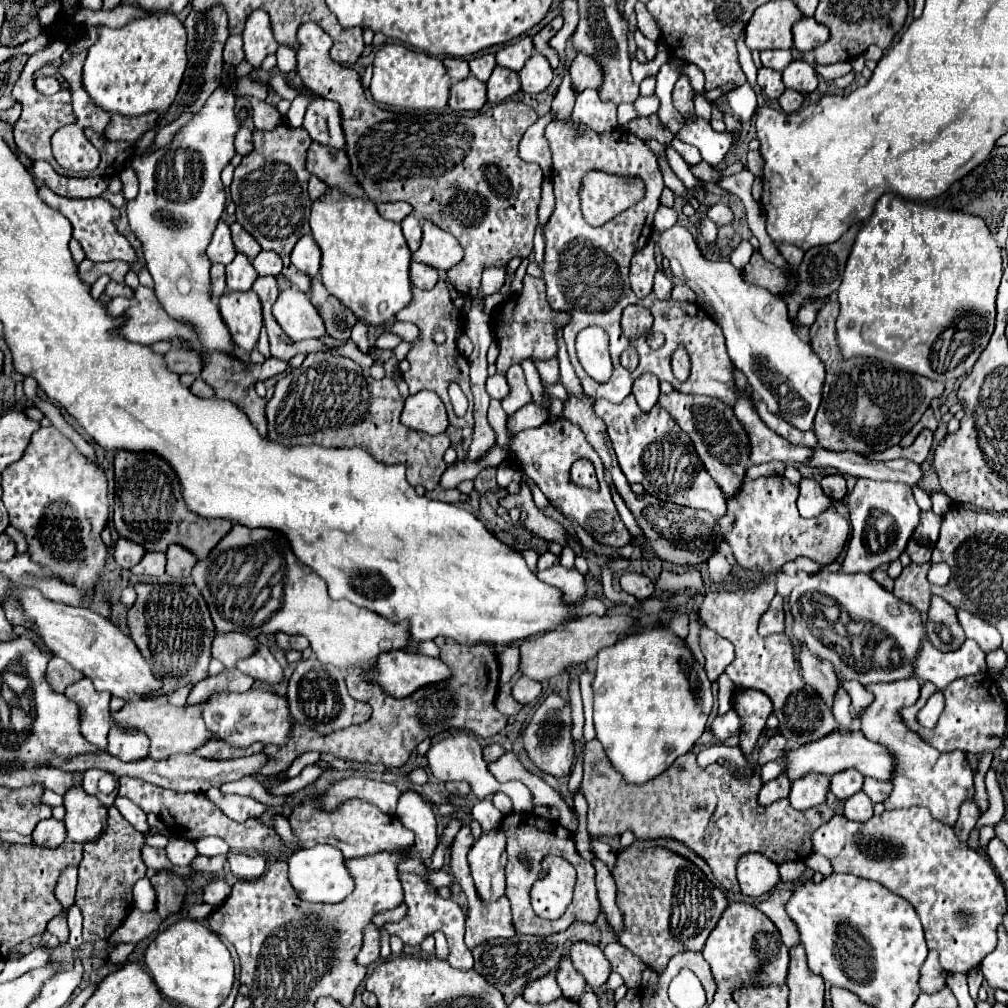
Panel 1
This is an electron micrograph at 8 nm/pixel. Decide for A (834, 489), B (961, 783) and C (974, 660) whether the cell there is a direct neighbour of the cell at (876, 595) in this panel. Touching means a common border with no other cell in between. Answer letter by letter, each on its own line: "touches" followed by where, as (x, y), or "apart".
A: apart
B: touches (889, 681)
C: touches (916, 655)

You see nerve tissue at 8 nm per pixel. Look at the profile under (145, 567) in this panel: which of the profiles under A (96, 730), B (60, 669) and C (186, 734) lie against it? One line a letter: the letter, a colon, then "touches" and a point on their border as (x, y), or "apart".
A: apart
B: apart
C: apart

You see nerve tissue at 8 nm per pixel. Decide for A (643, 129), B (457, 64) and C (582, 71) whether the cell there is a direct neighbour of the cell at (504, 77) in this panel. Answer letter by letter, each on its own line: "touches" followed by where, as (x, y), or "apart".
A: apart
B: apart
C: apart

